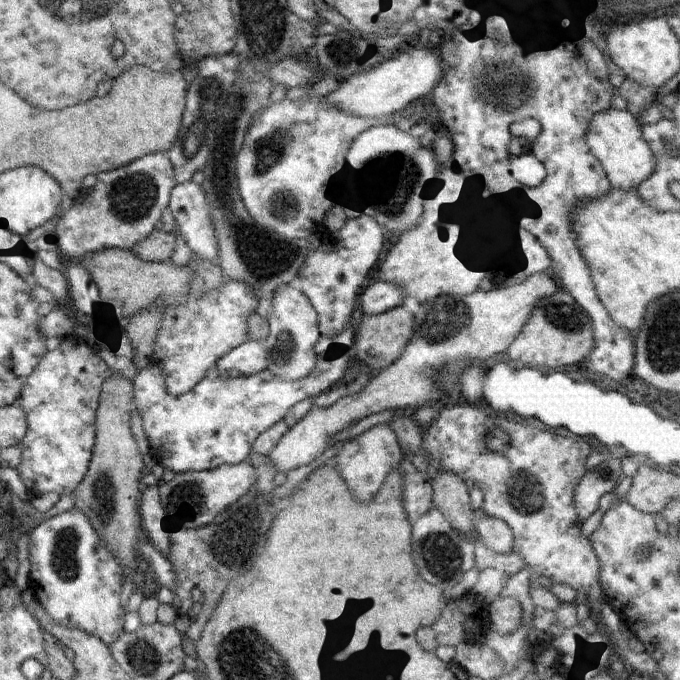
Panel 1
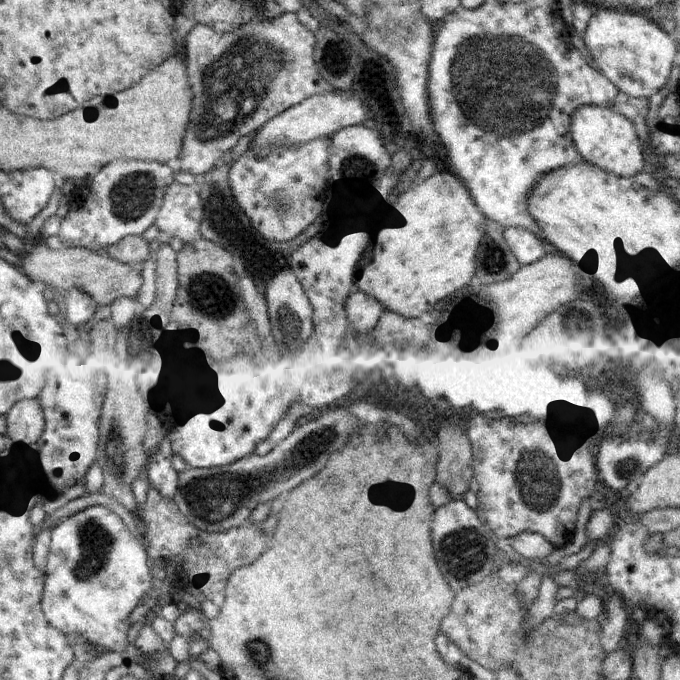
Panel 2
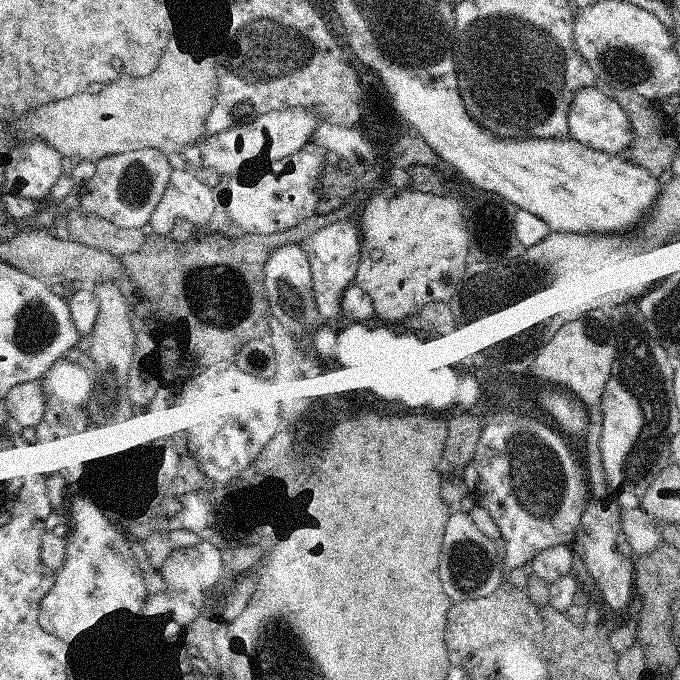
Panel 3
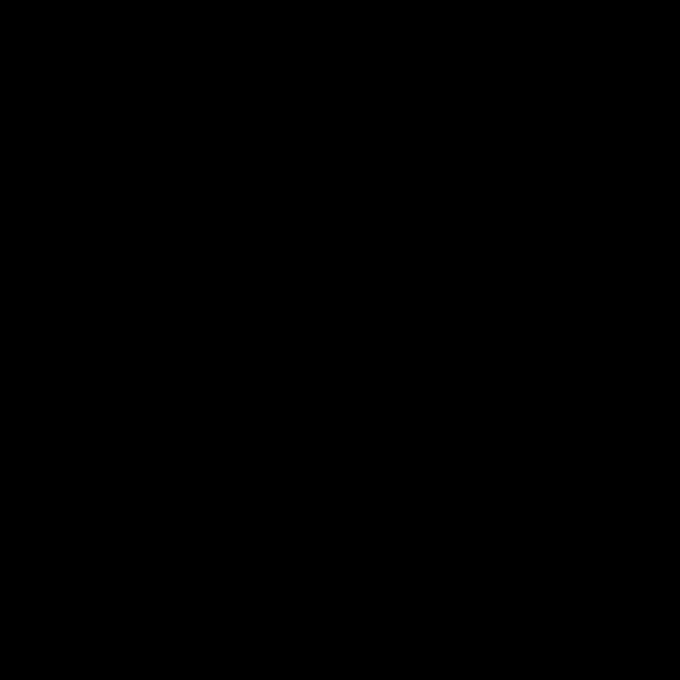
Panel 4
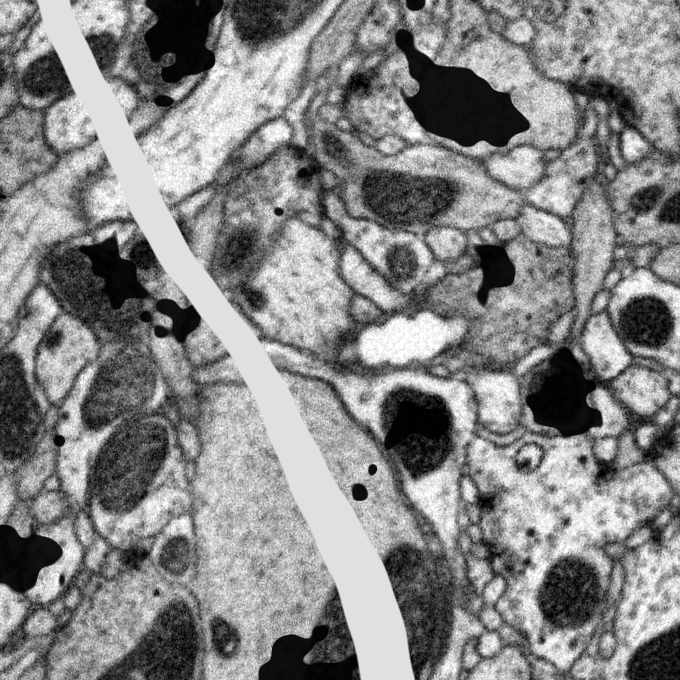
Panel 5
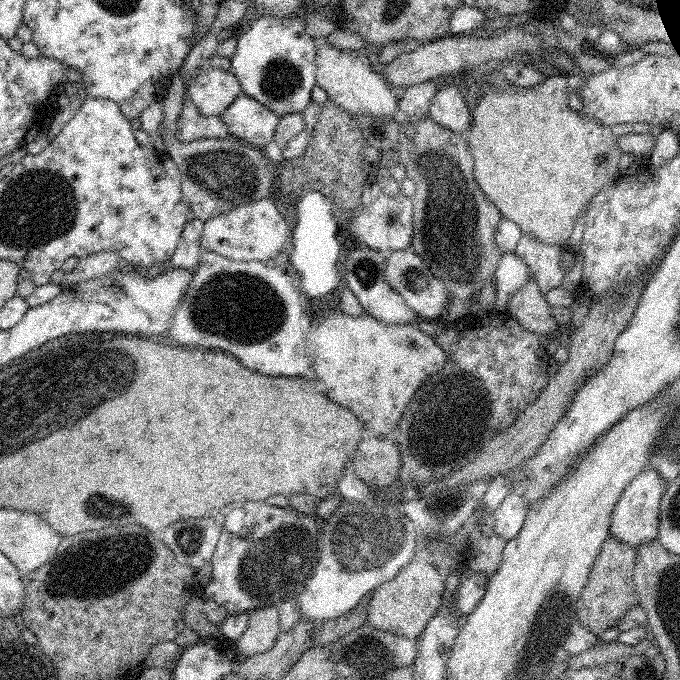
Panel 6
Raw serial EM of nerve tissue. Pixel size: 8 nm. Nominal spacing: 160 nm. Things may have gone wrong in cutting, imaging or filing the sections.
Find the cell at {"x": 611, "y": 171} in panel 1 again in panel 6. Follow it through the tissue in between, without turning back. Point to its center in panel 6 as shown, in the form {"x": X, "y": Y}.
{"x": 634, "y": 520}

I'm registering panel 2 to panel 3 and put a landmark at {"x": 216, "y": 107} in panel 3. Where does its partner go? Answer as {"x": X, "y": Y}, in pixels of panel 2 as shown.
{"x": 214, "y": 122}

